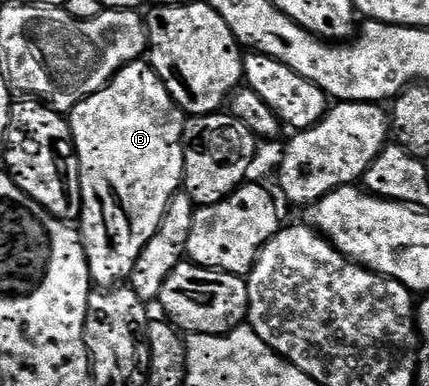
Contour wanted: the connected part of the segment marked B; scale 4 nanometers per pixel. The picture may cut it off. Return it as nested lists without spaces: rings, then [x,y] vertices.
[[[140,59],[121,68],[96,94],[81,100],[68,114],[68,119],[80,170],[82,245],[91,281],[105,290],[129,281],[132,266],[136,266],[136,258],[140,258],[140,250],[148,246],[148,238],[156,234],[168,210],[168,202],[182,188],[182,135],[187,117],[168,94],[153,66]]]

